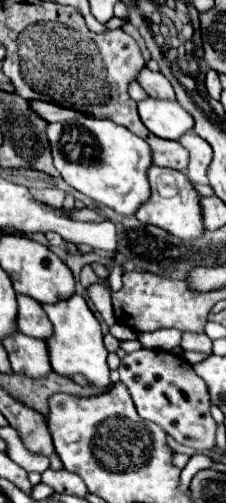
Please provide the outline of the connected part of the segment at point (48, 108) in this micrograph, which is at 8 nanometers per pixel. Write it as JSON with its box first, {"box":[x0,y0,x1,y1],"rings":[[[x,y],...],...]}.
{"box":[29,101,83,123],"rings":[[[29,101],[29,107],[41,117],[45,119],[47,123],[51,121],[65,121],[65,119],[73,119],[73,117],[81,117],[83,113],[77,113],[73,109],[67,109],[67,107],[61,107],[61,105],[55,105],[55,103],[49,103],[49,101]]]}

